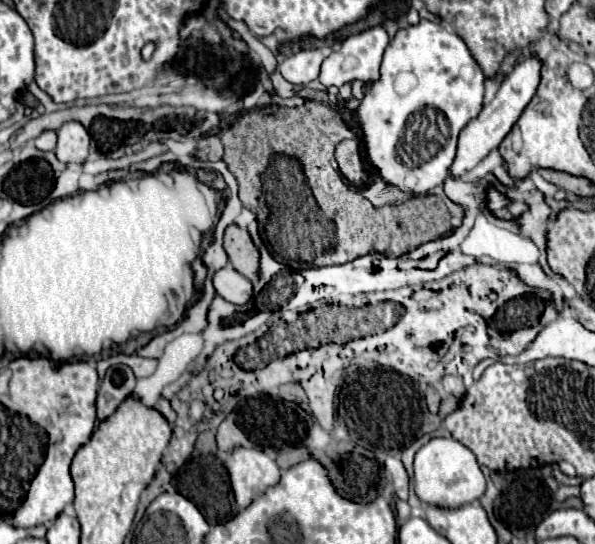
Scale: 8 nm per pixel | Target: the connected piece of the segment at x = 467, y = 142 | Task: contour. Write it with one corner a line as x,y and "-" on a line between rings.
527,57
519,65
515,65
513,71
507,75
507,79
501,83
495,99
491,103
487,103
481,109
481,113
473,121
469,121
469,125
465,125
465,129
461,131
459,141
457,141
457,157
451,165
451,175
453,177
465,175
481,159
485,159
493,149
499,147
499,143
511,131
511,127
515,125
515,121
519,119
519,115
523,113
527,103
533,99
533,95
537,91
537,85
539,85
539,69
541,69
541,61
537,57

